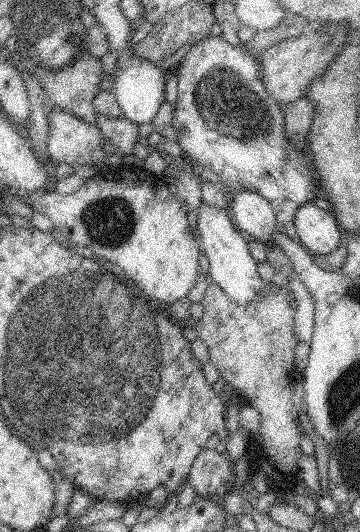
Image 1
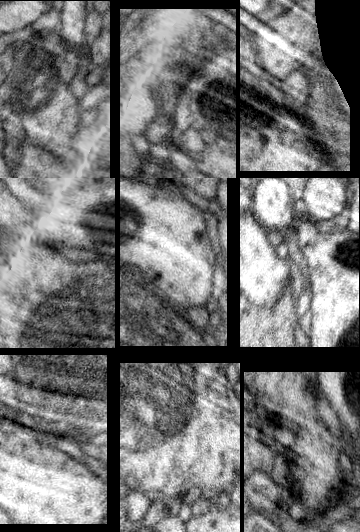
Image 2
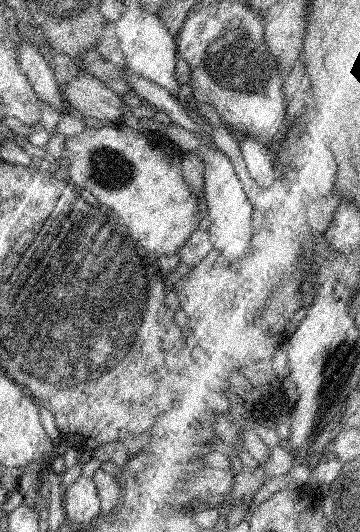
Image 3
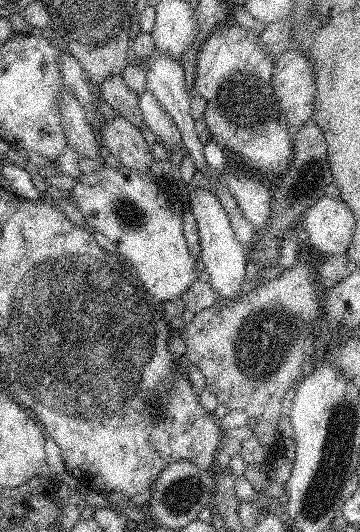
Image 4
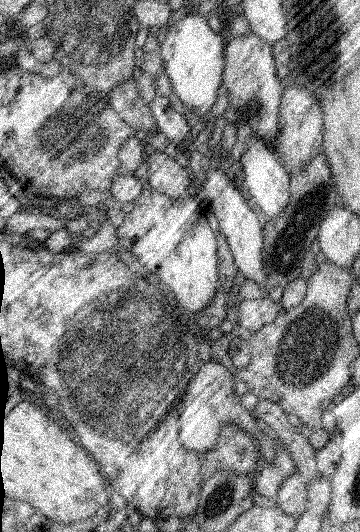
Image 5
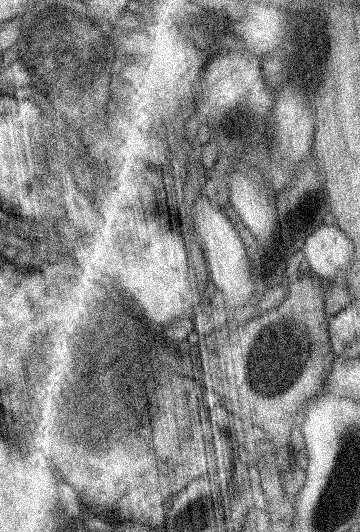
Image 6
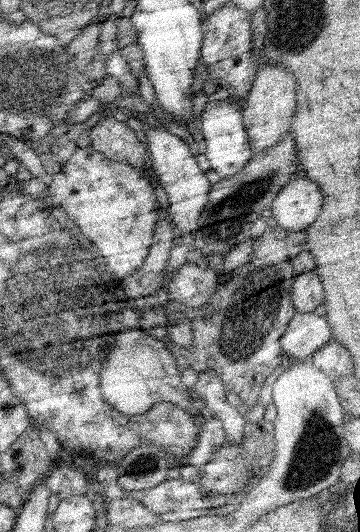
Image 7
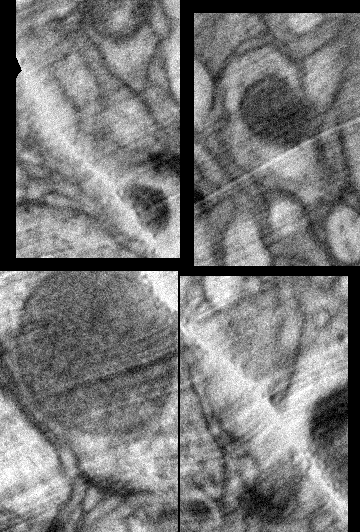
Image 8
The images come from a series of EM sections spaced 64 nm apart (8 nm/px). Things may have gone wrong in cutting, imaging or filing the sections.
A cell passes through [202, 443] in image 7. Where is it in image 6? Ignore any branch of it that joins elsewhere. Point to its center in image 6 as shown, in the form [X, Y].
[255, 498]

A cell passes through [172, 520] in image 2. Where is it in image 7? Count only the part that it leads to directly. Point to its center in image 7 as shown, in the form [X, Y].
[75, 520]

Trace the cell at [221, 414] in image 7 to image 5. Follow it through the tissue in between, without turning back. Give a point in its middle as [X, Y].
[304, 455]

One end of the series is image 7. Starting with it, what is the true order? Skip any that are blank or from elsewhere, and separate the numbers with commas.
7, 5, 6, 4, 3, 8, 1, 2

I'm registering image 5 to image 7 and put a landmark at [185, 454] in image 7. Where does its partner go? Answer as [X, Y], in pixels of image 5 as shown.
[252, 479]

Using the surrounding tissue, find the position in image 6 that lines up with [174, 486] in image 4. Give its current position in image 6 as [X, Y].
[195, 502]

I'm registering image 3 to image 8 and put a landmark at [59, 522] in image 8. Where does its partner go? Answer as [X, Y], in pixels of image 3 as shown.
[46, 474]

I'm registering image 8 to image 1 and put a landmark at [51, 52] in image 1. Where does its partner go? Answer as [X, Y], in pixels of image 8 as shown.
[119, 23]

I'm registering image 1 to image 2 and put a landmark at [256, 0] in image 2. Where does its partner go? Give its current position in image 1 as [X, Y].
[268, 18]

